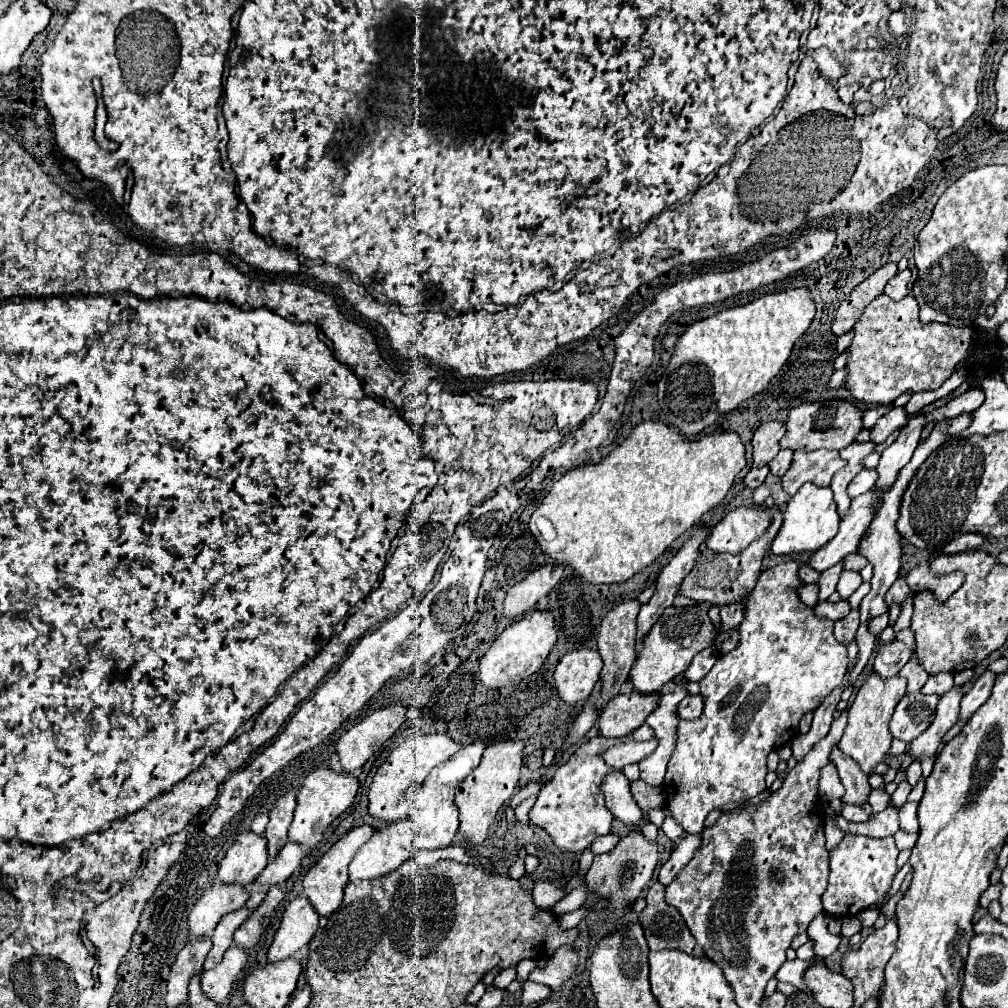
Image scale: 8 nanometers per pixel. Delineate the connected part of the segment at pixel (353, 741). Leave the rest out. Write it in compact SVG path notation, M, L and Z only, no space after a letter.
M400 704L386 706L360 720L348 732L344 732L336 744L340 756L340 768L346 774L356 774L374 756L374 752L394 736L404 724L406 708Z

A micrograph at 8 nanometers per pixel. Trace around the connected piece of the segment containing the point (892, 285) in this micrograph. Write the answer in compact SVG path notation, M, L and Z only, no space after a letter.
M904 270L904 272L898 272L884 288L884 294L890 296L892 300L902 300L906 294L908 294L908 280L910 280L910 270Z

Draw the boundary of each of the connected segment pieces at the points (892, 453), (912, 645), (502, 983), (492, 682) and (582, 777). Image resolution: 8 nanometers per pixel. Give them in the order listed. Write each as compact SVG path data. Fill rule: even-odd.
M918 412L900 430L900 436L896 438L896 442L882 452L880 464L876 468L878 470L876 488L882 488L886 492L894 484L898 472L910 462L910 458L920 442L920 434L924 430L924 424L926 424L926 416L924 416L924 412Z
M906 628L906 630L898 632L898 634L896 634L896 638L898 638L900 642L904 642L904 644L910 648L912 658L916 658L916 640L914 640L914 632L912 632L910 628Z
M510 966L510 968L504 968L498 976L496 976L496 980L494 980L494 986L498 986L498 988L506 988L512 980L516 978L516 968L514 966Z
M534 610L526 614L522 620L508 626L488 648L488 652L480 660L480 682L486 688L502 688L508 684L516 684L522 678L538 672L548 658L552 646L556 644L556 626L552 612Z
M596 736L584 742L570 758L566 764L558 768L558 772L552 776L552 780L542 788L538 794L538 800L534 808L530 810L530 822L546 830L552 838L552 842L562 850L562 852L584 852L596 836L610 834L612 826L612 812L604 804L602 796L602 780L610 774L616 772L616 768L608 766L602 758L602 752L606 752L612 746L624 744L628 738L604 738Z

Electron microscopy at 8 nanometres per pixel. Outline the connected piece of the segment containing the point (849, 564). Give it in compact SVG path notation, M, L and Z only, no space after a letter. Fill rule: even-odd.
M856 552L849 554L843 559L843 566L845 570L860 572L867 565L867 563L867 559Z

